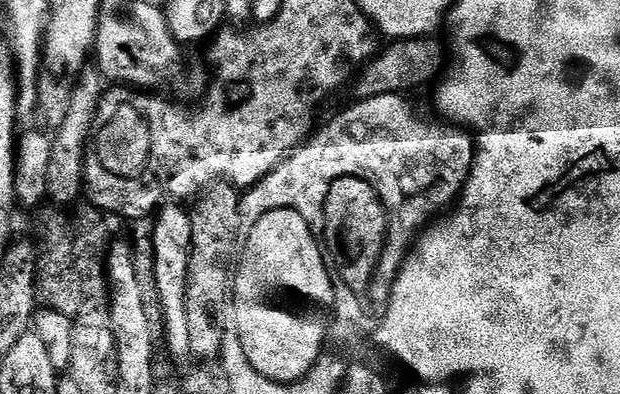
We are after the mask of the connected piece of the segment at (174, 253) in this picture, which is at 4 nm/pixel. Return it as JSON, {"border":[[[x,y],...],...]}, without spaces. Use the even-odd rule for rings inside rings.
{"border":[[[171,202],[158,209],[159,217],[153,228],[153,278],[159,296],[165,324],[165,340],[170,352],[175,356],[190,353],[189,326],[187,326],[186,294],[188,262],[192,244],[191,217],[188,209]]]}

